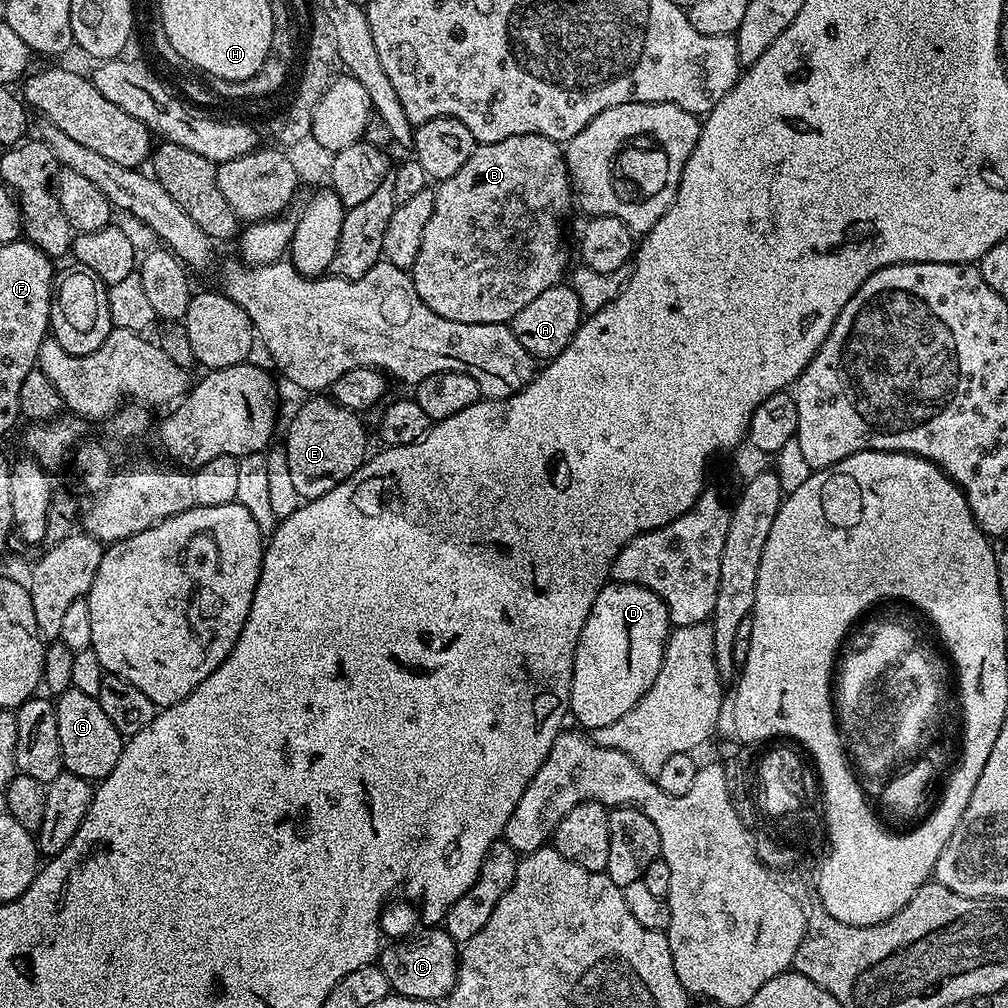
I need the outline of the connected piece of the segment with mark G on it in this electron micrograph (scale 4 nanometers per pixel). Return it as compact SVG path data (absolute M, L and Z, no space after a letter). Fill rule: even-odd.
M71 687L55 697L54 703L58 714L58 742L62 742L65 769L78 774L84 780L93 782L105 780L110 770L118 766L125 737L121 736L114 722L106 718L106 713L95 696L82 694L82 690Z

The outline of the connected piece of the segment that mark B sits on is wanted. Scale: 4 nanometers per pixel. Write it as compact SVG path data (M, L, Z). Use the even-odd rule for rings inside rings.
M514 134L514 138L502 138L502 142L477 144L476 149L466 158L462 170L458 174L450 174L450 178L439 181L434 188L434 210L430 213L430 222L426 222L426 230L422 234L422 246L418 246L418 258L412 263L410 275L414 282L414 290L418 290L418 298L434 310L434 314L442 314L442 318L450 318L450 322L466 322L467 324L508 324L542 290L550 290L550 286L561 283L569 271L568 248L564 245L564 219L568 216L568 207L574 204L574 185L568 174L566 152L557 141L546 138L542 134Z

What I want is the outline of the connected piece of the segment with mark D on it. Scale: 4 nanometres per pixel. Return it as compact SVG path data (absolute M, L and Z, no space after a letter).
M605 583L598 598L594 598L594 606L590 606L590 618L586 618L586 626L582 626L578 650L574 654L574 674L568 703L571 719L576 719L581 724L577 724L581 729L595 730L610 726L610 722L618 722L622 714L630 714L642 694L646 694L646 690L654 686L658 670L662 670L662 658L669 631L668 608L662 598L654 594L654 590L644 588L640 584Z

